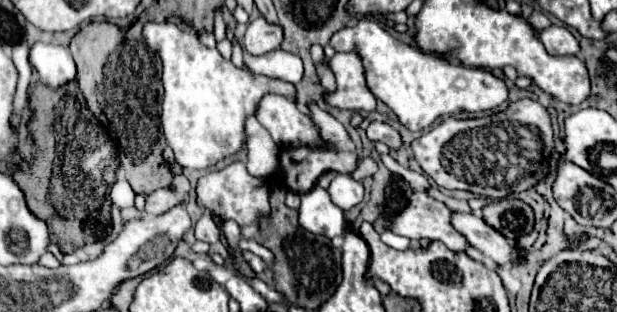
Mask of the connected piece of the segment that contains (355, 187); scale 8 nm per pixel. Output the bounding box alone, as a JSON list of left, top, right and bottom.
[328,174,364,210]

